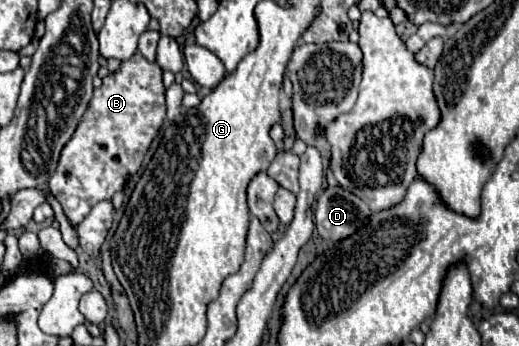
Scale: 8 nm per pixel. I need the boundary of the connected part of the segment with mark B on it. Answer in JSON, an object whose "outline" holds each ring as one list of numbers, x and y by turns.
{"outline":[[135,53,131,59,121,61,119,71,103,77,103,85,93,91,93,99,73,137,63,147,57,169,49,179,49,191,63,205,73,227,89,215,95,203,123,191,129,177,141,167,165,119,165,85,161,75,163,71,157,63,149,63,141,53]]}

